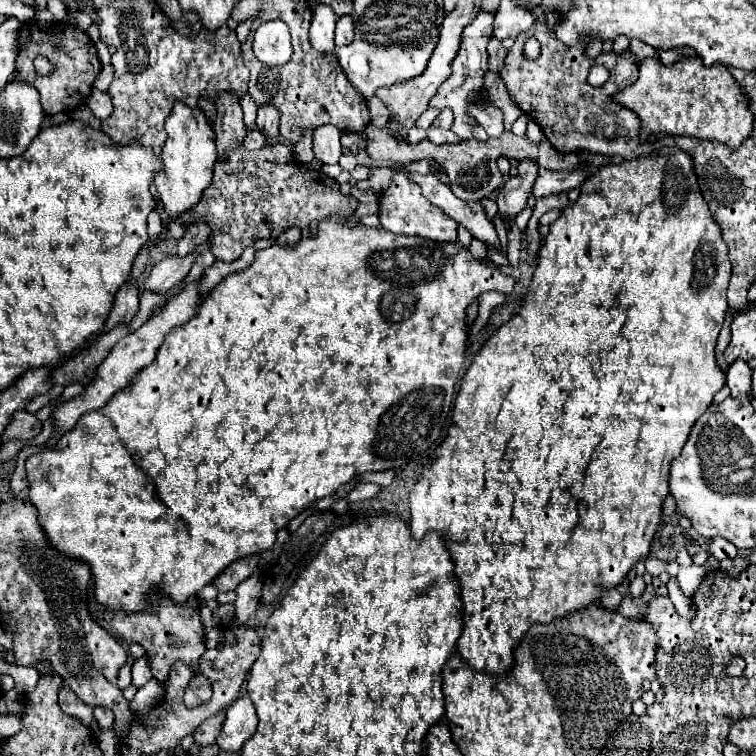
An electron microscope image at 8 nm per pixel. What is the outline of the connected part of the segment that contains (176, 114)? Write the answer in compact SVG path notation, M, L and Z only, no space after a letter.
M177 103L173 107L171 115L165 121L165 131L167 131L167 141L161 153L165 165L165 177L157 175L155 185L167 217L179 217L179 213L185 213L193 205L197 205L203 189L211 185L213 167L217 163L215 133L207 123L205 113L201 109L191 109L185 103Z

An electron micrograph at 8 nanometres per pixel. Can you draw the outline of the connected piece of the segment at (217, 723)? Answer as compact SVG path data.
M217 713L215 717L209 717L207 721L203 721L203 723L197 727L195 735L193 735L195 743L197 743L197 745L207 745L207 747L213 745L215 739L217 739L217 735L221 733L223 721L225 721L225 713Z

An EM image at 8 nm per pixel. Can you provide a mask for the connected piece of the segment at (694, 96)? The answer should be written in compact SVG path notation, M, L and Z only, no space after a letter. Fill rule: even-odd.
M685 57L669 67L659 59L645 59L639 63L637 81L615 93L613 101L631 109L641 119L642 143L659 133L669 133L719 141L729 149L739 149L753 129L747 95L741 93L727 67L719 63L705 67L699 57Z

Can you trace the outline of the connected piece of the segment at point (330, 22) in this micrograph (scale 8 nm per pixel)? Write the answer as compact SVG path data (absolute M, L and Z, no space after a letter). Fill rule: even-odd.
M317 3L313 9L313 19L311 19L311 31L309 31L309 41L311 47L319 53L331 53L335 49L335 13L331 7Z

